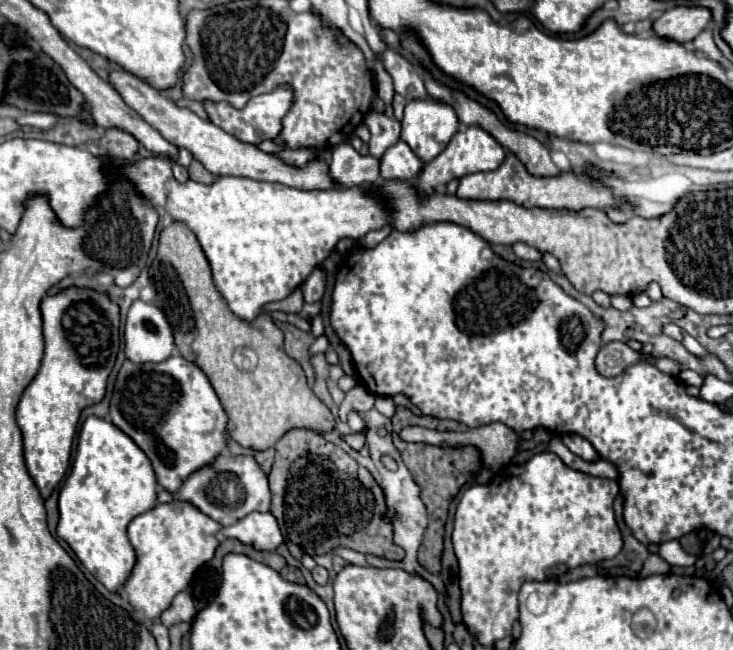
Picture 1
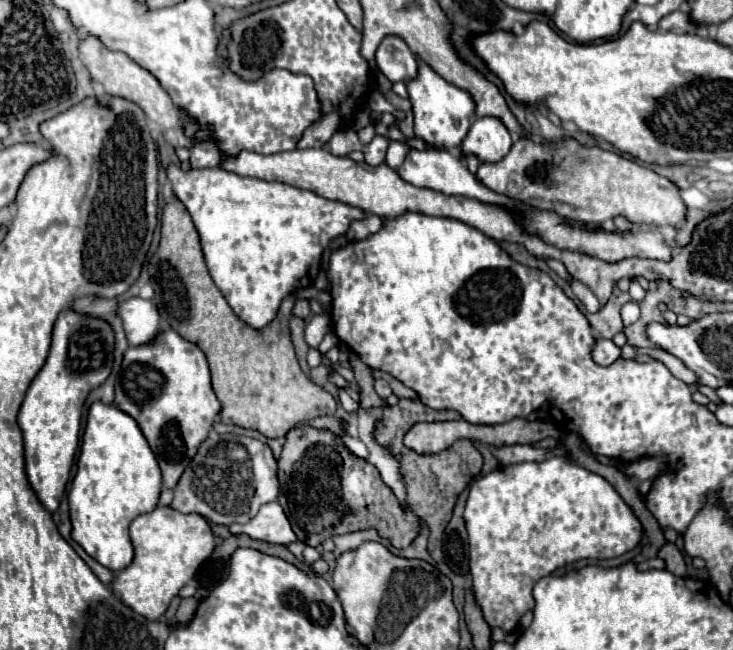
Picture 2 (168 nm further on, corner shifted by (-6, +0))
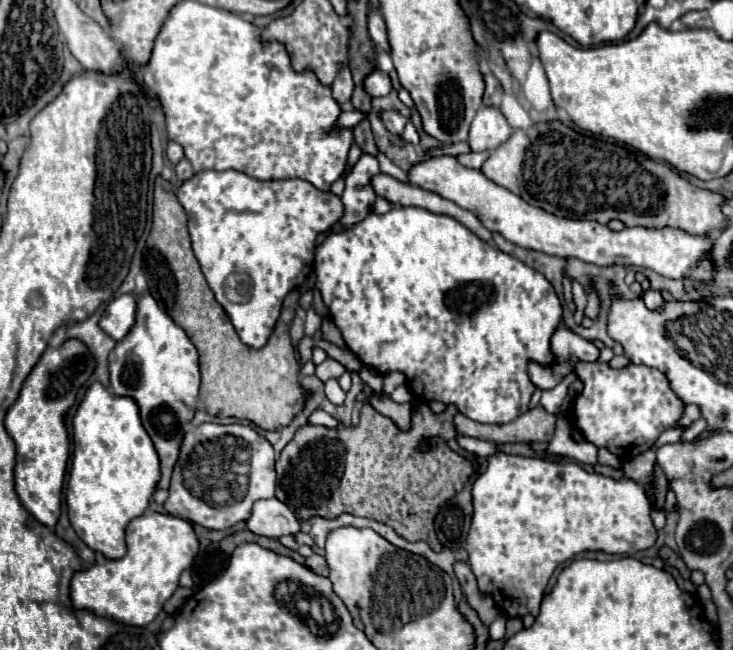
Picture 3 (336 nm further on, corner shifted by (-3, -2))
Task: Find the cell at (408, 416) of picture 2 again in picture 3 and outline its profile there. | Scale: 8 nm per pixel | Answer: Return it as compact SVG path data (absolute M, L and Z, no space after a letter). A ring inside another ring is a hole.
M364 403L358 427L346 427L342 423L334 429L322 425L298 427L294 439L284 447L276 461L276 497L284 501L296 513L298 519L308 519L314 515L336 517L340 513L352 513L358 517L368 517L386 523L404 539L426 541L434 551L440 551L442 545L438 543L438 537L434 533L434 517L446 503L446 499L456 495L474 473L470 461L460 457L446 445L448 431L456 431L452 421L456 413L458 409L454 405L448 405L444 413L436 415L428 409L426 403L418 403L414 407L412 429L400 431L388 417L380 415L370 403ZM426 439L436 439L436 447L422 453L418 447Z

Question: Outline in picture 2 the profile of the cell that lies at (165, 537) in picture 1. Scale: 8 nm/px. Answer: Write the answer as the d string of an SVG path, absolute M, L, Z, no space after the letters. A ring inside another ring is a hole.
M163 505L155 507L151 513L139 515L131 523L129 531L135 547L135 559L127 569L115 573L111 589L133 611L155 621L167 611L179 589L193 579L199 565L215 551L215 535L205 517L197 513L177 513Z

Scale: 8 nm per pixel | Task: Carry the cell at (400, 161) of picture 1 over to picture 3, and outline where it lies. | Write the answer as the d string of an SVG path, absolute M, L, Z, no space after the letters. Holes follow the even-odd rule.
M440 155L414 165L408 173L410 181L420 189L438 193L444 199L454 201L462 209L472 211L486 229L498 231L510 243L542 251L560 257L578 257L594 265L638 265L648 267L668 279L692 279L692 281L714 281L716 271L712 263L712 241L708 237L690 235L678 229L622 229L620 233L610 231L606 225L588 219L562 219L552 213L532 207L522 197L486 179L482 171L468 169L456 161L456 157Z

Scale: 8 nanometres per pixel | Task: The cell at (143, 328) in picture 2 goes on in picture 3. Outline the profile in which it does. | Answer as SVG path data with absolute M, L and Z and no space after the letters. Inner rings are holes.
M130 293L120 295L108 303L98 325L114 341L120 341L130 331L130 327L134 325L134 311L136 311L136 297Z

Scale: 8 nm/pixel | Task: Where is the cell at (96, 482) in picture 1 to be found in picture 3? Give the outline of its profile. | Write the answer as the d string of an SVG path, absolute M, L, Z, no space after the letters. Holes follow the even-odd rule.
M98 381L86 389L78 405L72 417L72 433L74 453L66 489L70 523L90 549L104 553L108 559L120 559L126 553L124 529L146 511L160 479L158 453L142 427L134 399L114 395Z

